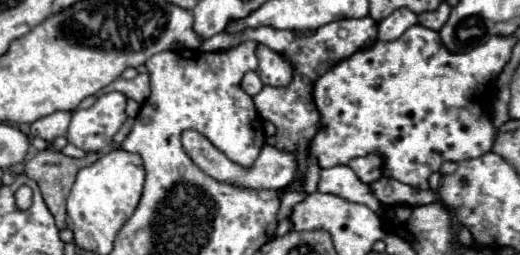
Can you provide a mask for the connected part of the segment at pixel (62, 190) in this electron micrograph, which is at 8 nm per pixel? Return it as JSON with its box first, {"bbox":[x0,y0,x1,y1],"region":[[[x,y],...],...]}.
{"bbox":[24,148,98,230],"region":[[[46,148],[24,164],[24,174],[36,180],[38,186],[42,188],[44,202],[52,216],[56,218],[58,230],[66,228],[66,196],[76,180],[78,170],[94,164],[96,160],[98,154],[70,158],[54,148]]]}

